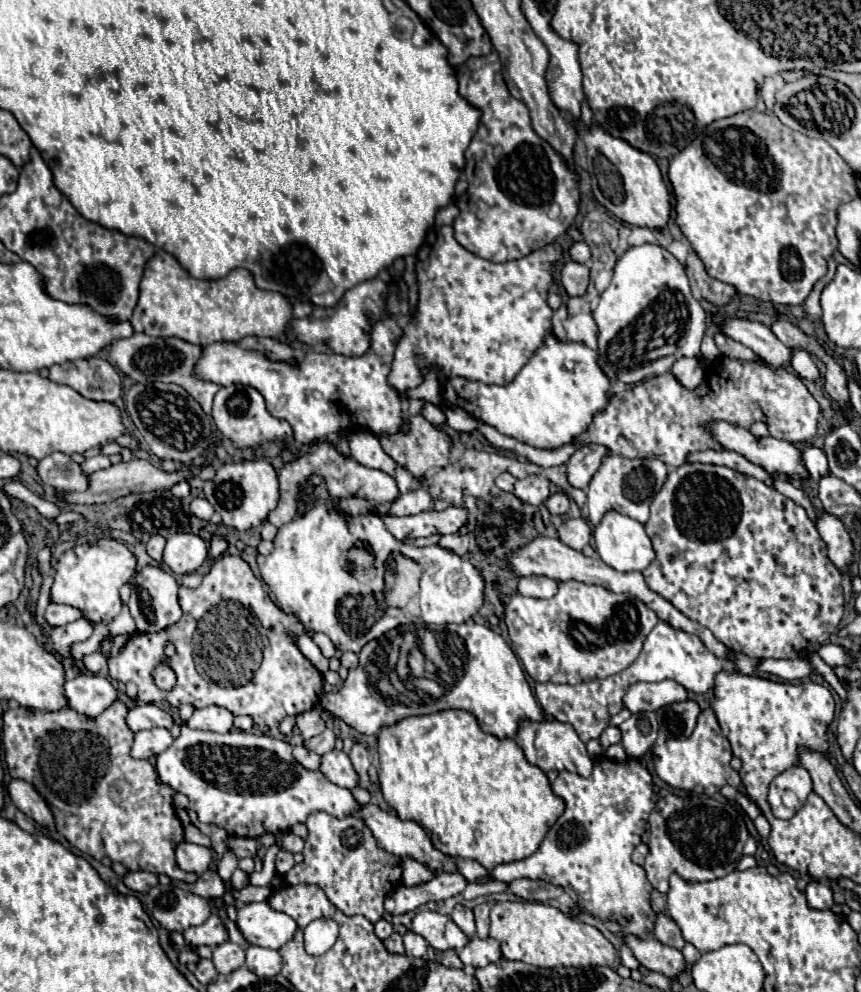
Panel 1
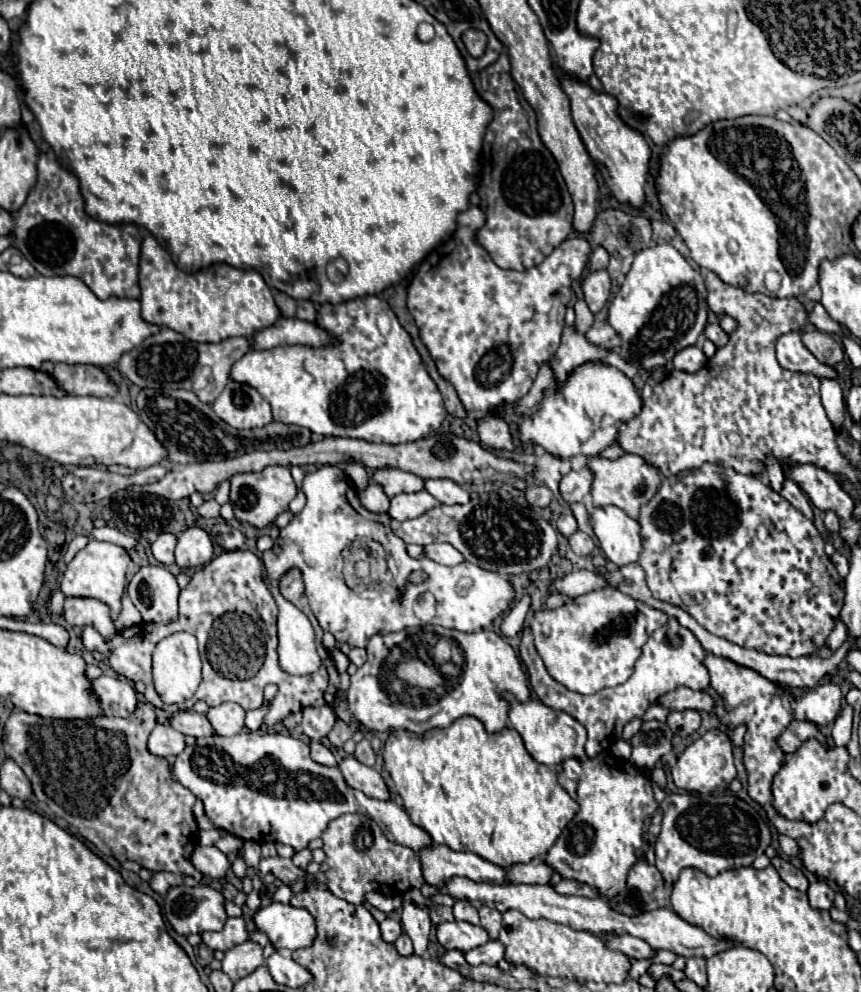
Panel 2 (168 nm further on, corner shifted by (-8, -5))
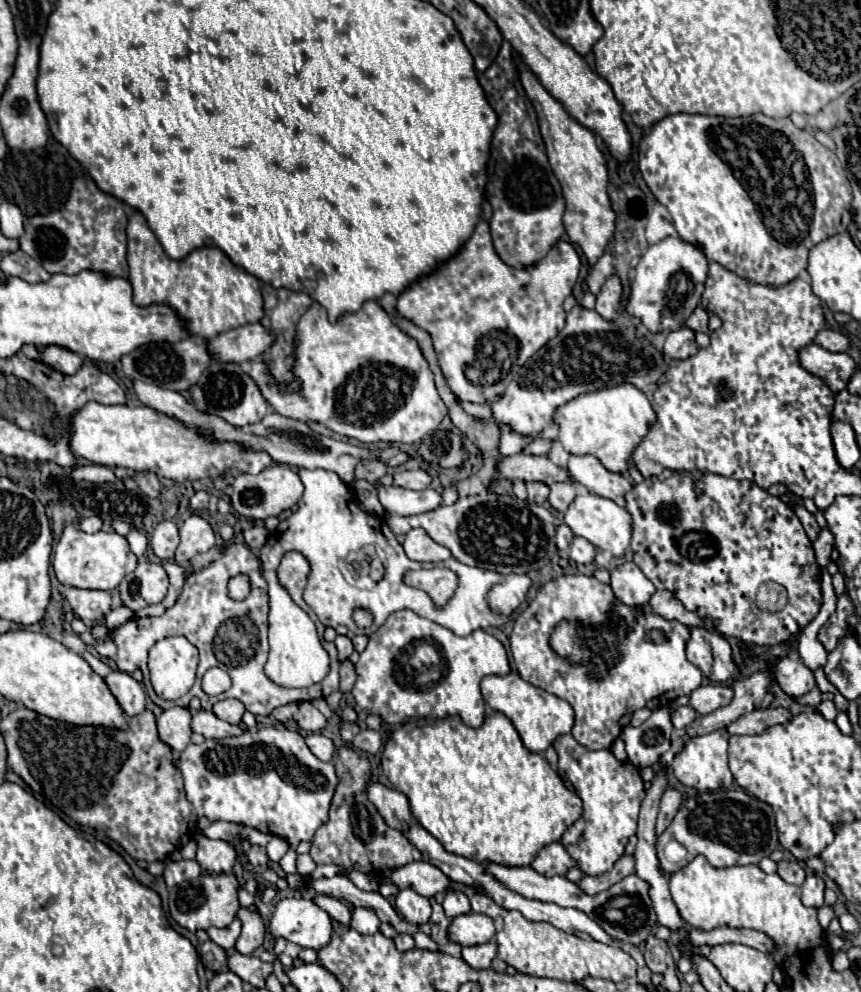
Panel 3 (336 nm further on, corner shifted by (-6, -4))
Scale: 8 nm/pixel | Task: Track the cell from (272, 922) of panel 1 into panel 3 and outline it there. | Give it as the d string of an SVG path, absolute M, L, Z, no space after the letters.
M291 896L277 902L269 930L275 938L285 938L301 948L323 948L331 942L331 916L313 900Z

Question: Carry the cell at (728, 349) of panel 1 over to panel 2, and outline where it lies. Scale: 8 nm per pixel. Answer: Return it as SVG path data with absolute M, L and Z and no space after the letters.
M709 323L709 325L705 327L705 335L707 335L717 347L729 343L729 335L719 327L719 323Z

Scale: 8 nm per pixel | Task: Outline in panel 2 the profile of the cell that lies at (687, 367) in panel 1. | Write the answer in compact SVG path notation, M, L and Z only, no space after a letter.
M687 347L683 351L679 351L675 357L673 357L673 367L675 369L681 369L685 373L697 373L699 369L705 367L705 361L709 361L705 357L705 353L699 349L699 347Z

